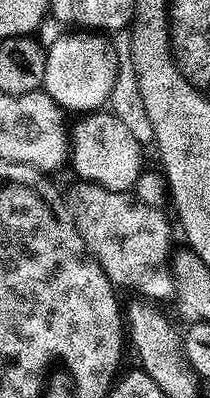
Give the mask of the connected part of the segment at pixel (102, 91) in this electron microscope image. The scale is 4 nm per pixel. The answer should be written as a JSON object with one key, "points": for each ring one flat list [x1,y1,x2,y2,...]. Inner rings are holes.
{"points":[[71,31,46,46,42,92,49,94,68,114,93,113,102,110,111,100,113,83,119,74,119,53,103,37,106,36,91,31]]}

